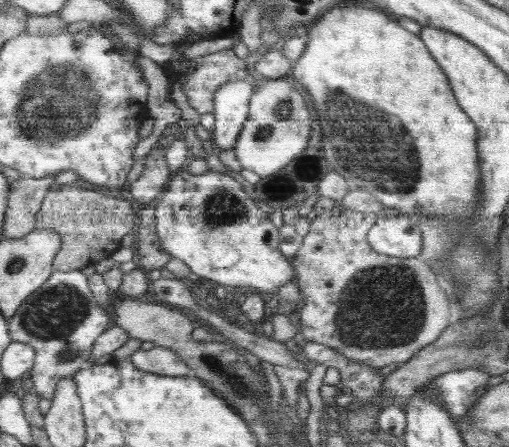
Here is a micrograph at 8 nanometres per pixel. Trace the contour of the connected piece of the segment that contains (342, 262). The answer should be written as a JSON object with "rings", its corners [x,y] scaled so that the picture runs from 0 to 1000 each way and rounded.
{"rings":[[[668,450],[658,452],[658,461],[646,474],[629,474],[619,492],[611,497],[611,517],[595,532],[591,559],[580,566],[574,577],[578,602],[582,604],[580,631],[583,633],[593,660],[597,662],[597,685],[589,694],[589,743],[599,752],[603,763],[633,767],[637,774],[656,779],[658,785],[672,790],[688,805],[703,805],[703,810],[719,810],[731,823],[749,823],[750,828],[770,826],[778,819],[796,817],[819,790],[837,781],[847,767],[861,763],[868,745],[882,734],[888,714],[902,700],[902,689],[894,680],[886,680],[882,658],[872,649],[862,626],[862,617],[847,604],[847,595],[831,584],[825,573],[811,577],[766,575],[758,568],[737,564],[721,537],[721,521],[745,492],[745,477],[721,474],[713,470],[690,470],[690,461],[672,461]]]}

